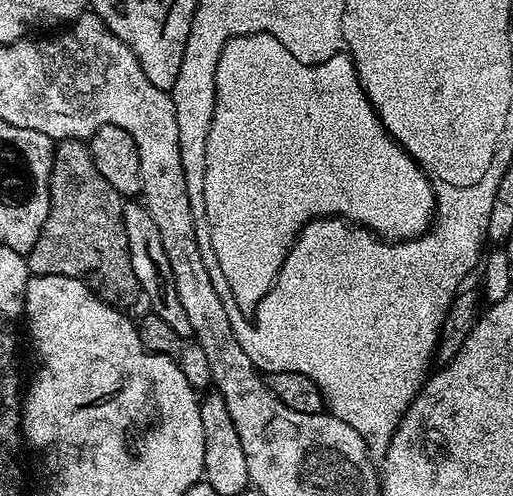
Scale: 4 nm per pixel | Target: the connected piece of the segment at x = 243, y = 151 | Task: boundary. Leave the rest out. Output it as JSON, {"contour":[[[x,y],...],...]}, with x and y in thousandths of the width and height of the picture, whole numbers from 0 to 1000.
{"contour":[[[519,63],[513,67],[497,67],[495,71],[468,71],[456,79],[446,79],[435,91],[435,99],[427,107],[427,123],[419,131],[419,216],[415,220],[415,234],[411,236],[411,252],[407,266],[400,278],[400,339],[392,351],[392,411],[400,417],[400,448],[407,456],[407,476],[411,478],[411,502],[419,502],[419,526],[427,526],[427,542],[435,542],[435,558],[442,558],[442,575],[450,575],[450,591],[458,599],[458,615],[466,615],[466,623],[474,629],[485,631],[493,627],[501,595],[509,595],[509,587],[528,585],[532,569],[540,565],[540,554],[548,546],[552,526],[559,518],[565,498],[571,488],[579,484],[579,472],[587,468],[608,442],[632,442],[635,438],[655,438],[661,442],[678,442],[680,448],[696,452],[700,458],[712,458],[717,466],[731,474],[741,474],[743,480],[760,486],[780,486],[786,482],[811,482],[817,474],[827,474],[836,462],[836,452],[844,448],[846,431],[852,423],[854,395],[844,393],[846,371],[840,367],[834,351],[823,345],[819,333],[803,321],[801,315],[782,298],[780,288],[772,288],[758,272],[758,264],[743,250],[743,240],[735,232],[735,222],[723,212],[723,204],[715,196],[715,188],[708,179],[708,171],[696,153],[696,141],[688,129],[688,121],[680,117],[678,109],[659,107],[632,119],[628,127],[593,127],[565,107],[559,97],[544,85],[536,75],[528,75]]]}

